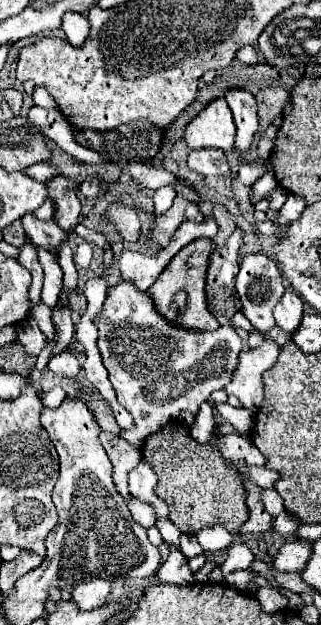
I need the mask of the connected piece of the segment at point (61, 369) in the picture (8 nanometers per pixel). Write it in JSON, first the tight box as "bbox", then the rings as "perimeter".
{"bbox":[48,352,80,378],"perimeter":[[[60,352],[58,356],[50,358],[48,368],[50,368],[54,374],[66,376],[66,378],[76,378],[76,376],[80,374],[78,358],[76,358],[74,354],[70,354],[70,352]]]}

